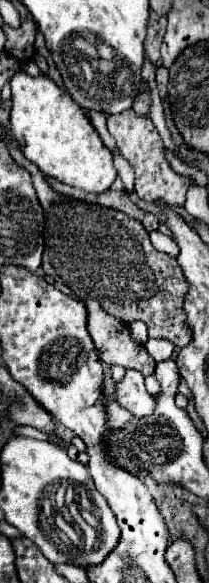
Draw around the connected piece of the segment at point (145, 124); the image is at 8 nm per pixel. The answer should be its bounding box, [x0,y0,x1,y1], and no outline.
[108,110,192,206]

